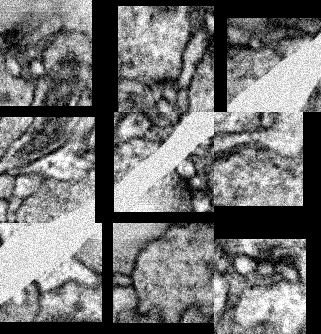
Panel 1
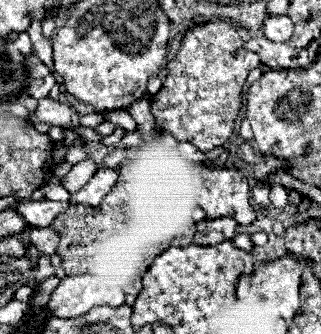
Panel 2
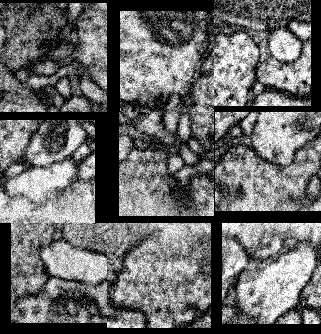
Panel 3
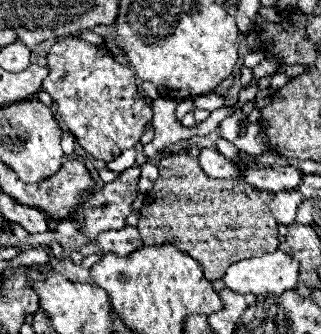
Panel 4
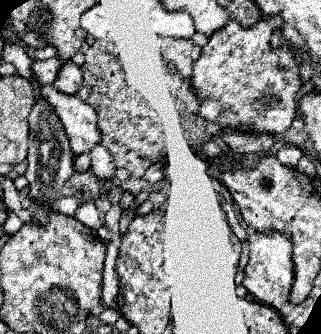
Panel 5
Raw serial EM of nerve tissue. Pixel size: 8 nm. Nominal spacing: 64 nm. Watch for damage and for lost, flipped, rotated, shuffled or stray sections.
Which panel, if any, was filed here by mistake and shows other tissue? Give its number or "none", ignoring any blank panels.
none

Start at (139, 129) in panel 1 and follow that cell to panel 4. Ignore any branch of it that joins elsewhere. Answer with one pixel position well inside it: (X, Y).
(216, 167)

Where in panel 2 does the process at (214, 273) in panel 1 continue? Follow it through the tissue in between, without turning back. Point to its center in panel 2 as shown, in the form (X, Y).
(192, 289)

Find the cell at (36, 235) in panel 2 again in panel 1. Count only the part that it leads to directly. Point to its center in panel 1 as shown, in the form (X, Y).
(27, 184)

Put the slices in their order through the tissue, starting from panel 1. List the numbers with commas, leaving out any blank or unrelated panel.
1, 5, 3, 4, 2

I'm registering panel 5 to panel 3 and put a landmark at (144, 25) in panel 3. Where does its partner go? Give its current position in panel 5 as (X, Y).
(40, 283)

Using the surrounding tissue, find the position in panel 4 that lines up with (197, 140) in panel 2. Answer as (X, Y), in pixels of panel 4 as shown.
(118, 150)

